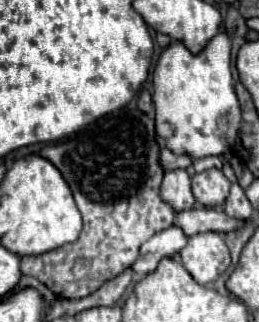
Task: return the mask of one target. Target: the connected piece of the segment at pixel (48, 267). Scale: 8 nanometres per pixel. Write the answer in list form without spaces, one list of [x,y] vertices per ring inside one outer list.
[[[120,109],[110,113],[108,119],[86,127],[80,135],[42,147],[40,155],[62,173],[84,219],[78,241],[38,257],[20,259],[22,273],[36,277],[56,297],[88,297],[102,283],[128,269],[138,259],[140,245],[146,239],[174,223],[172,207],[160,199],[164,171],[158,163],[160,147],[154,121],[142,111]]]

